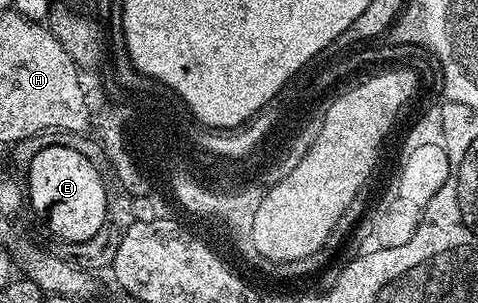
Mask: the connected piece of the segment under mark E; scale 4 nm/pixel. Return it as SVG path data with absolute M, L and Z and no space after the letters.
M45 149L33 160L33 181L27 186L31 209L45 217L51 232L62 242L91 240L101 229L105 196L97 173L89 169L89 161L81 161L70 149Z

